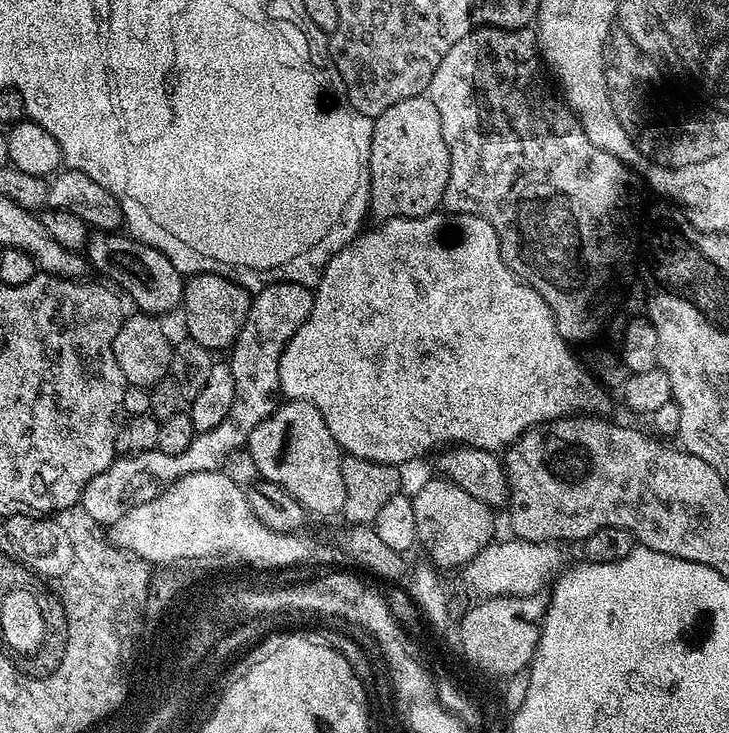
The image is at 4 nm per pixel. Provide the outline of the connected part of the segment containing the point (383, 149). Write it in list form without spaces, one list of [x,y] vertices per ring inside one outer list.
[[[427,94],[402,98],[402,102],[394,102],[390,110],[375,117],[370,142],[370,212],[377,216],[377,221],[396,220],[399,216],[413,220],[416,216],[433,215],[444,203],[449,178],[450,150],[446,138],[442,138],[442,118],[438,118],[438,109]]]

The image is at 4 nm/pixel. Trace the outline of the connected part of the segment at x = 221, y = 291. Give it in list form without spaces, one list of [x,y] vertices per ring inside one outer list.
[[[200,272],[196,276],[188,276],[184,282],[184,328],[187,339],[201,343],[202,346],[217,350],[231,349],[235,344],[242,326],[246,322],[248,308],[252,304],[252,296],[240,284],[235,284],[228,274],[219,272]]]

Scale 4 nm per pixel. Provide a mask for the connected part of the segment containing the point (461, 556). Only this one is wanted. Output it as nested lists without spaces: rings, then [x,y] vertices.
[[[435,479],[426,481],[412,496],[414,519],[418,522],[416,538],[419,547],[428,551],[428,556],[433,561],[428,560],[437,569],[460,570],[493,542],[492,531],[496,528],[495,522],[492,521],[494,512],[478,498],[466,494],[466,490],[462,490],[462,486],[452,480]]]

